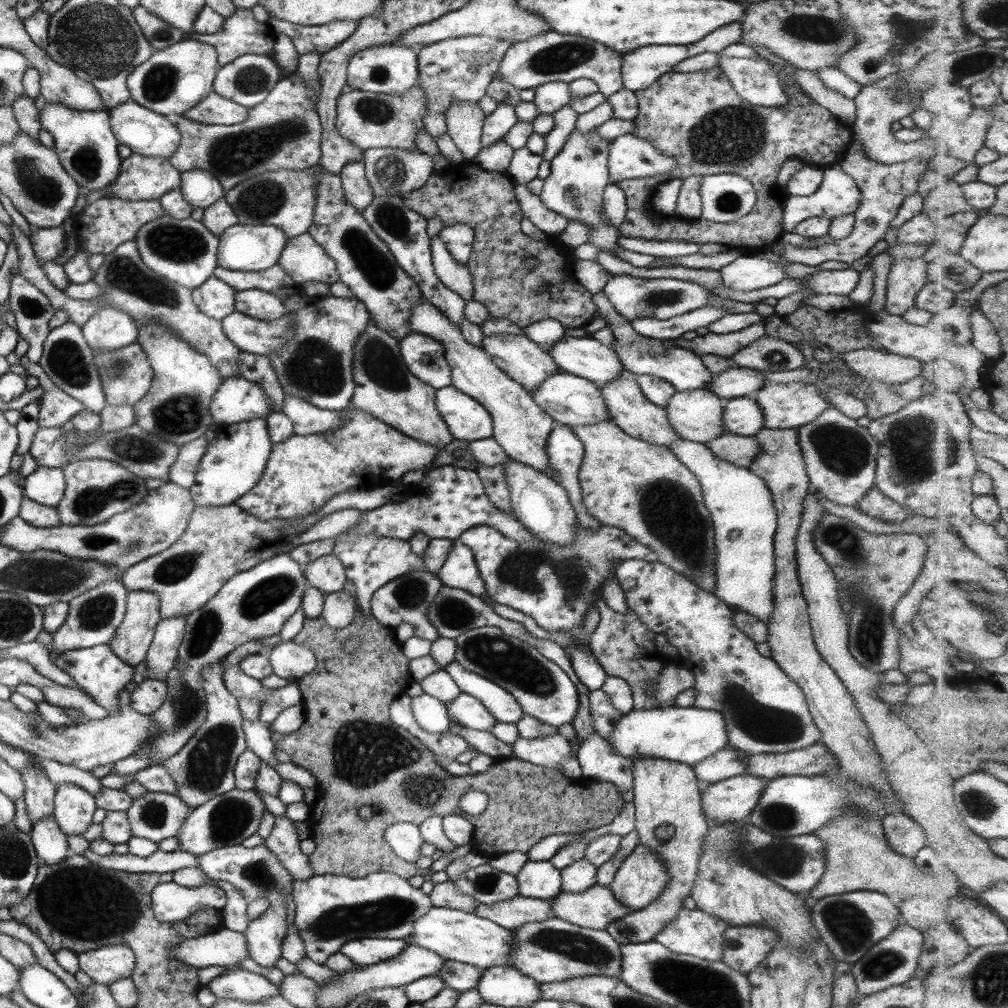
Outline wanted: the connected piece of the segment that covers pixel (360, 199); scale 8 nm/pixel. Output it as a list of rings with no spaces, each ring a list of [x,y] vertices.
[[[362,160],[347,162],[347,164],[339,170],[338,174],[345,200],[347,200],[357,212],[365,209],[365,206],[367,206],[367,204],[371,202],[371,198],[373,198],[373,193],[364,175]]]

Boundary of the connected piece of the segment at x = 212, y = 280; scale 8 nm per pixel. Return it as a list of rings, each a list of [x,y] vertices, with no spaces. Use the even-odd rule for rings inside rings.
[[[211,275],[192,290],[191,298],[201,313],[220,321],[234,311],[235,292],[235,289]]]

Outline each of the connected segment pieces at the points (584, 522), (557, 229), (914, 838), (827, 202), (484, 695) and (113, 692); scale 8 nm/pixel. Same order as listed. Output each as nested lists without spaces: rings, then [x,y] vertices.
[[[555,423],[544,445],[546,466],[553,470],[555,481],[565,489],[567,498],[575,512],[577,525],[584,530],[594,530],[601,526],[591,516],[581,502],[581,487],[577,474],[584,454],[579,438],[570,432],[569,426]]]
[[[513,184],[513,186],[514,196],[520,206],[522,217],[529,219],[535,228],[545,234],[557,236],[563,232],[568,223],[565,216],[555,214],[545,208],[545,204],[541,202],[540,198],[527,190],[525,185]]]
[[[895,813],[883,815],[880,819],[882,832],[887,840],[887,844],[889,844],[889,848],[891,848],[893,852],[897,852],[897,854],[901,856],[907,856],[907,859],[912,859],[919,849],[926,846],[926,838],[923,829],[907,815]]]
[[[839,163],[822,168],[822,184],[810,196],[781,197],[783,205],[782,232],[793,232],[799,222],[811,217],[825,217],[827,220],[835,219],[841,215],[853,214],[859,207],[860,193],[853,183],[853,179],[839,167]]]
[[[454,661],[443,670],[449,673],[461,693],[477,698],[497,722],[515,724],[519,717],[523,717],[523,710],[516,698],[494,682],[460,668]]]
[[[98,644],[89,648],[77,650],[66,650],[58,652],[54,658],[54,664],[61,669],[85,694],[89,694],[95,704],[104,708],[108,714],[115,714],[120,707],[118,706],[119,694],[125,684],[133,678],[134,668],[124,664],[111,650],[107,644]]]

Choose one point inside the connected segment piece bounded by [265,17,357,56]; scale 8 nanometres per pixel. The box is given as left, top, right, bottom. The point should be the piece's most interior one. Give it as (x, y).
(306, 39)

